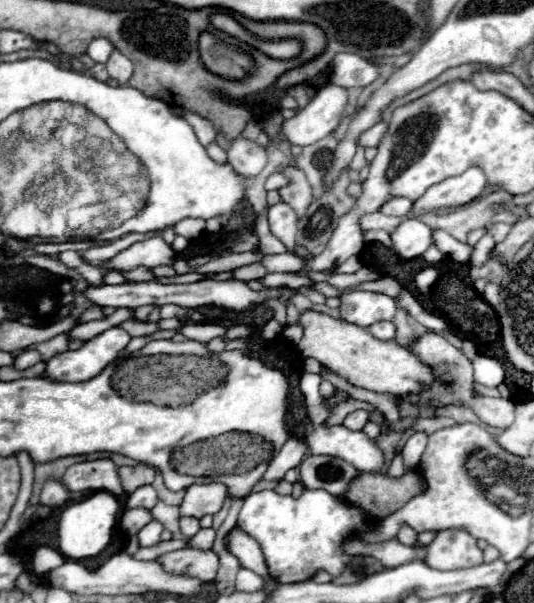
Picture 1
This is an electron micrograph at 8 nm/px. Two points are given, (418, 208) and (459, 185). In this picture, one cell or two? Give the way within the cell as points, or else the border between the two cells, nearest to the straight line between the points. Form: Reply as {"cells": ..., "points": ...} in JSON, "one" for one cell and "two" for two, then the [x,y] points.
{"cells":"one","points":[[438,191]]}

